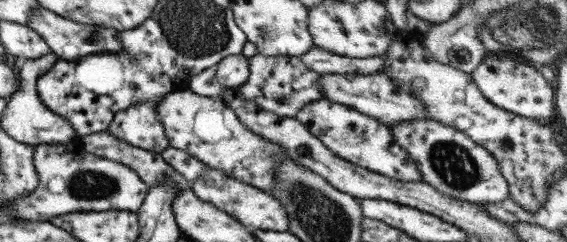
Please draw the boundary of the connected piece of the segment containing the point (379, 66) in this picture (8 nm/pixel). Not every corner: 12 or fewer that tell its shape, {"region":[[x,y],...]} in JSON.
{"region":[[312,46],[296,57],[324,74],[368,75],[387,65],[387,55],[367,59],[335,55]]}

